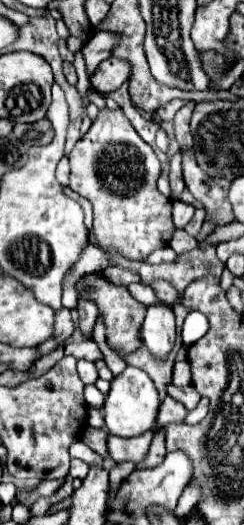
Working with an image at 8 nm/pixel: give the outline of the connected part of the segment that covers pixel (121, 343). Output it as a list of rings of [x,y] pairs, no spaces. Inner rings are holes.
[[[102,278],[88,280],[92,300],[96,300],[106,320],[106,340],[114,350],[134,352],[140,346],[138,328],[144,322],[146,306],[134,300],[124,286],[112,286]]]

